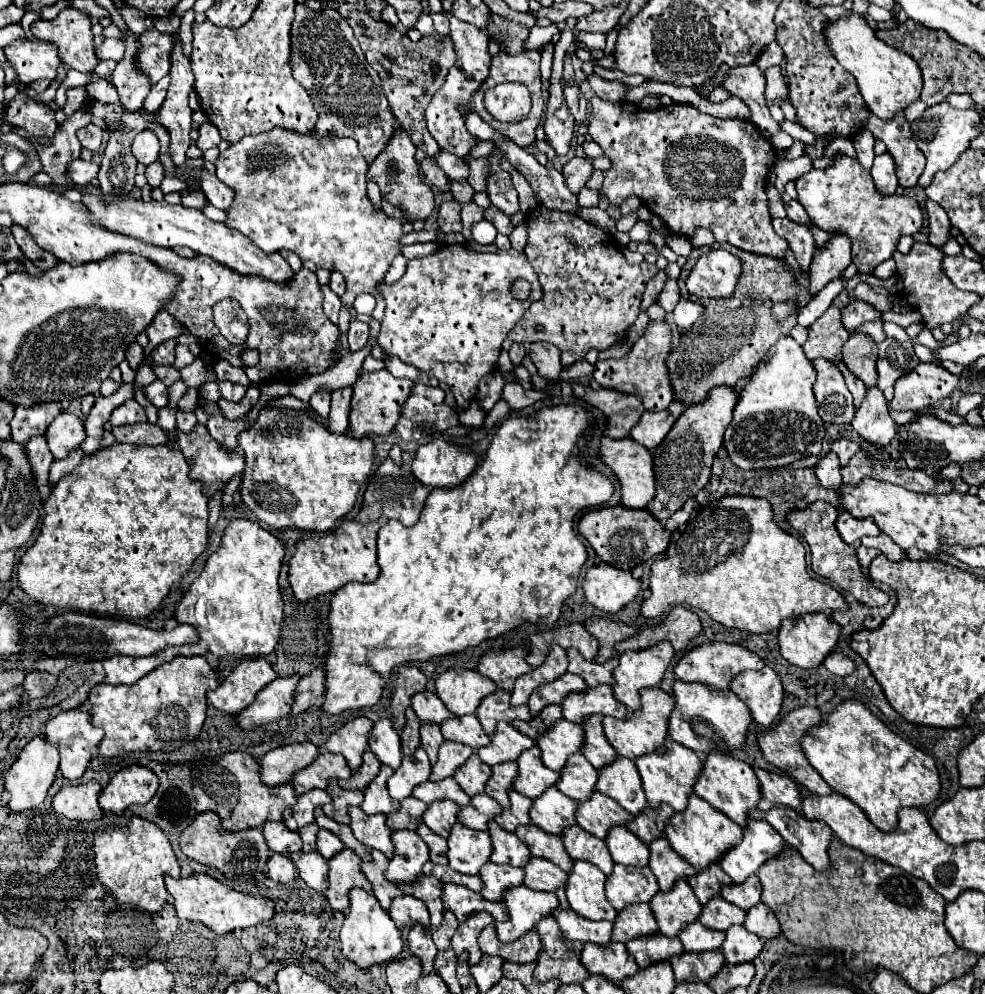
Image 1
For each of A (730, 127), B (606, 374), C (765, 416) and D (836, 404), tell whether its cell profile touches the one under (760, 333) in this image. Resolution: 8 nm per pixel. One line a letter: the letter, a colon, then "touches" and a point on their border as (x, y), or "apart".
A: touches (749, 250)
B: touches (668, 374)
C: touches (767, 353)
D: apart

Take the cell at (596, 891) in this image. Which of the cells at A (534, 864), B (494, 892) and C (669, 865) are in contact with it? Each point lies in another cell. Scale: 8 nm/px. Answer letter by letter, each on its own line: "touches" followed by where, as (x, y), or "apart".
A: touches (564, 889)
B: apart
C: apart

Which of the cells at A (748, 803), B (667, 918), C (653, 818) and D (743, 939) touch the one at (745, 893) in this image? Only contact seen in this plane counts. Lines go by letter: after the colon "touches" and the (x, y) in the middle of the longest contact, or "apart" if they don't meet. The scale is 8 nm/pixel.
A: apart
B: apart
C: apart
D: apart

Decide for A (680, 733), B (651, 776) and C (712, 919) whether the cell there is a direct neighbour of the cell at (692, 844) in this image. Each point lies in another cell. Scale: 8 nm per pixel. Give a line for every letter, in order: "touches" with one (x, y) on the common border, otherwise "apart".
A: apart
B: touches (686, 804)
C: apart

